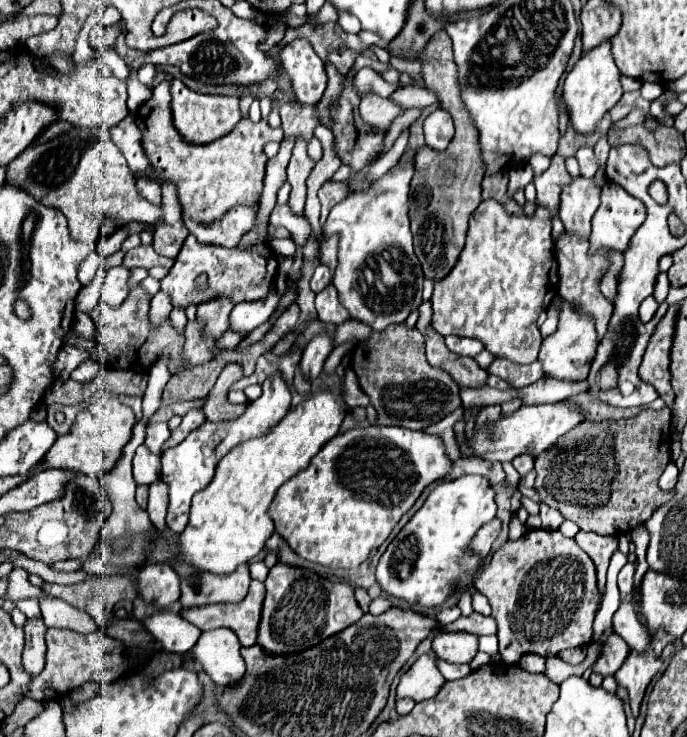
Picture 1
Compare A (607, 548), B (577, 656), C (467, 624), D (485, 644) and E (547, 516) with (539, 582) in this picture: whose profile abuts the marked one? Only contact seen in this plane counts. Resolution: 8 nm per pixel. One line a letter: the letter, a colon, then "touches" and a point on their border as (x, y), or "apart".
A: touches (592, 562)
B: touches (572, 647)
C: touches (496, 623)
D: touches (498, 643)
E: touches (549, 529)

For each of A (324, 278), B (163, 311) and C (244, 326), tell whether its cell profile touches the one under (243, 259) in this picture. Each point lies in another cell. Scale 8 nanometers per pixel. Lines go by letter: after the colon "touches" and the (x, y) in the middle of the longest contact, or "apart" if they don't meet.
A: apart
B: touches (168, 296)
C: touches (261, 298)

